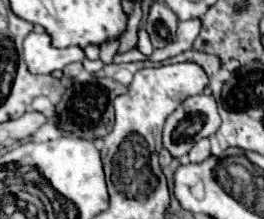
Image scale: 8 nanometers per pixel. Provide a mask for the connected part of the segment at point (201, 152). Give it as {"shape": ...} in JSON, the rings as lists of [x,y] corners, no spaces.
{"shape":[[[202,138],[194,144],[194,148],[188,152],[188,160],[190,162],[202,162],[210,156],[210,140],[208,138]]]}

